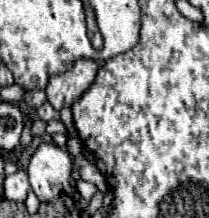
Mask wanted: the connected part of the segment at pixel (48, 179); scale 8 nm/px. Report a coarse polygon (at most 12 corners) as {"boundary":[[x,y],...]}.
{"boundary":[[54,143],[30,157],[30,187],[40,201],[70,191],[72,157]]}

